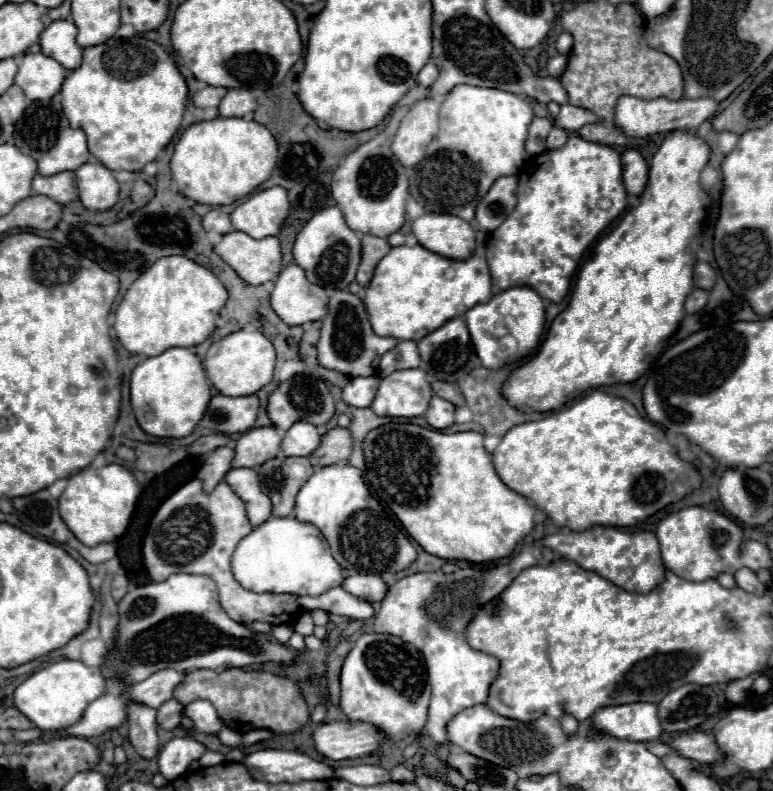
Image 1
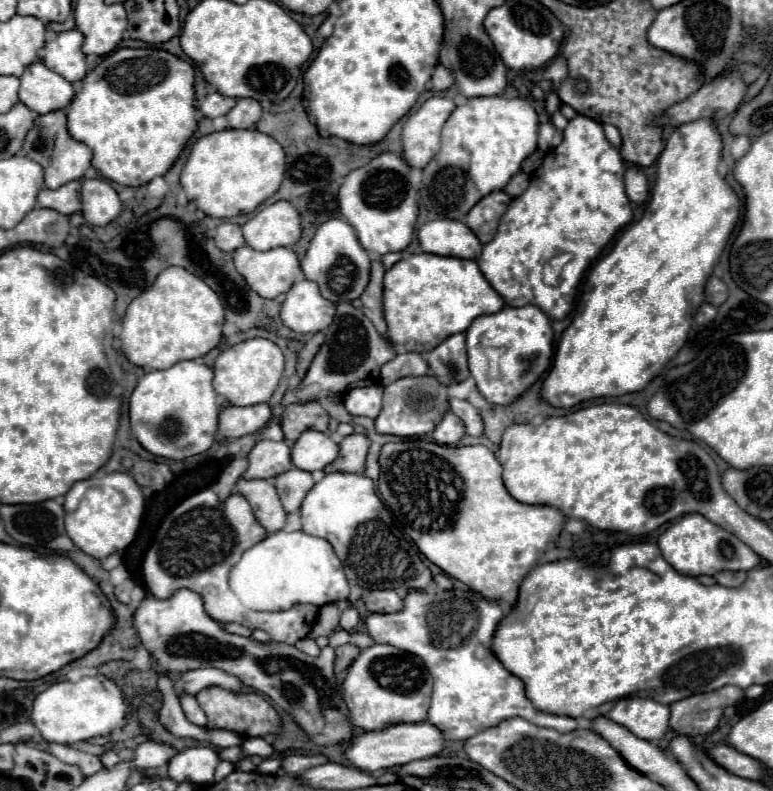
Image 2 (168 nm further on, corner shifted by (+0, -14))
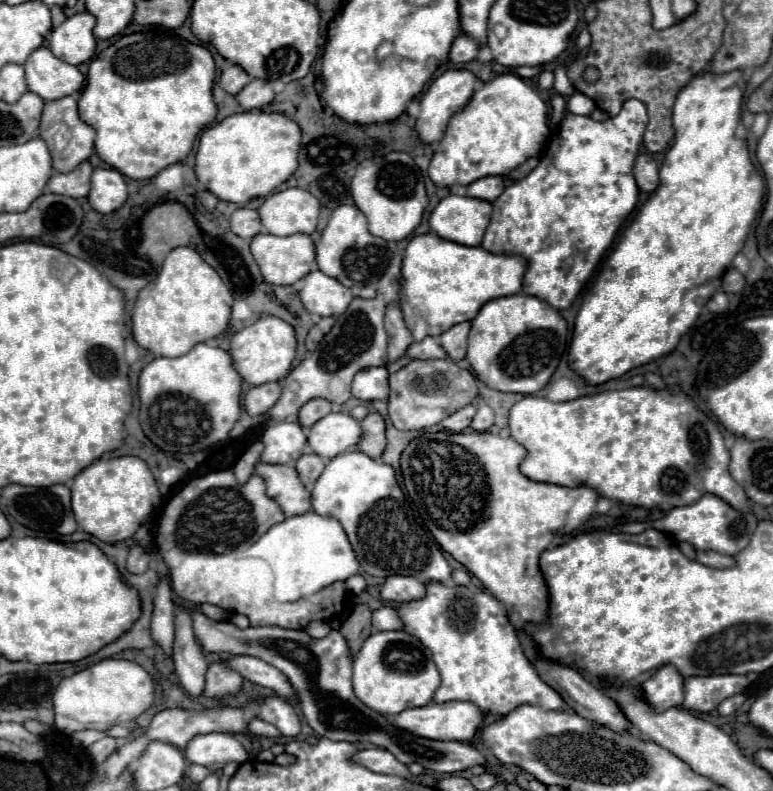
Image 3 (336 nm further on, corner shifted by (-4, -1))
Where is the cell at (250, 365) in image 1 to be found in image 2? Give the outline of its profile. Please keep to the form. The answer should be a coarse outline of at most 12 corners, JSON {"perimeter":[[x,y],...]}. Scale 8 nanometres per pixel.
{"perimeter":[[265,338],[223,350],[213,388],[233,406],[261,404],[283,374]]}

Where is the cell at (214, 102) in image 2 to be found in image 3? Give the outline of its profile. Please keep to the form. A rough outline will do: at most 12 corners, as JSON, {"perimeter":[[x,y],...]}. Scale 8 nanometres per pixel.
{"perimeter":[[227,65],[219,85],[237,95],[251,77],[241,65]]}

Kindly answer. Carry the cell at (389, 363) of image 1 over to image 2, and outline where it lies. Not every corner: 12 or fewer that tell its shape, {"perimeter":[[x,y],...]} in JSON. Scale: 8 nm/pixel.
{"perimeter":[[401,352],[381,368],[381,384],[425,376],[429,366],[417,352]]}

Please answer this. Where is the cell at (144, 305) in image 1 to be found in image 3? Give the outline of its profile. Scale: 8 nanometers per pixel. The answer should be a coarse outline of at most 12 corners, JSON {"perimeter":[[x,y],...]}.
{"perimeter":[[173,249],[133,309],[135,341],[181,357],[221,335],[233,295]]}

